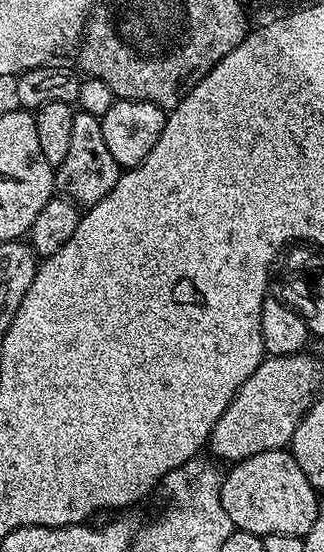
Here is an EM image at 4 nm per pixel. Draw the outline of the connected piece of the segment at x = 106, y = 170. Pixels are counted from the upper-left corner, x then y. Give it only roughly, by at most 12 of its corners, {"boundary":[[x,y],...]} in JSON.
{"boundary":[[74,112],[55,189],[78,207],[119,183],[100,117]]}

